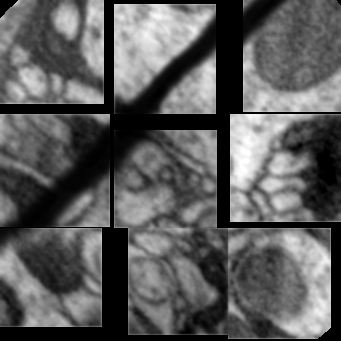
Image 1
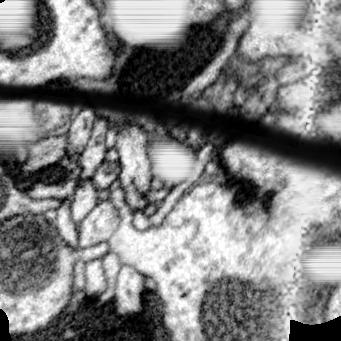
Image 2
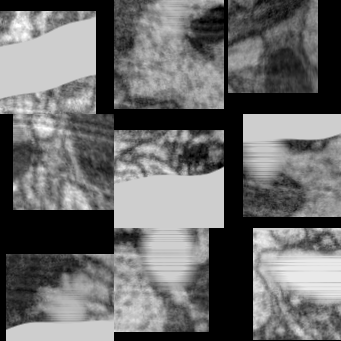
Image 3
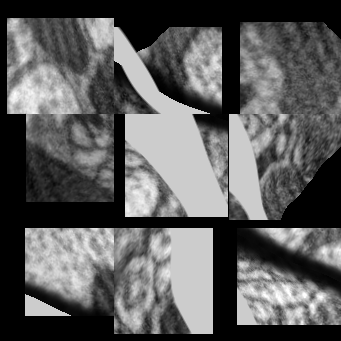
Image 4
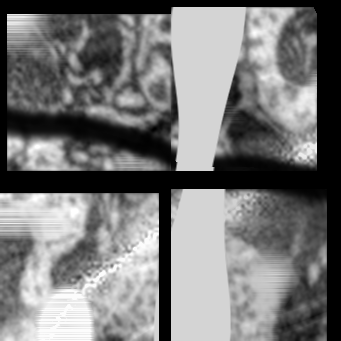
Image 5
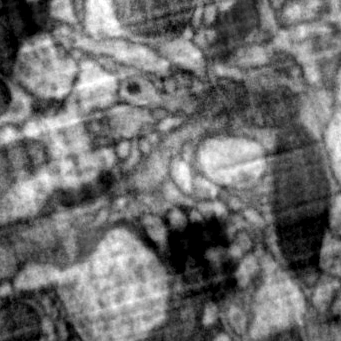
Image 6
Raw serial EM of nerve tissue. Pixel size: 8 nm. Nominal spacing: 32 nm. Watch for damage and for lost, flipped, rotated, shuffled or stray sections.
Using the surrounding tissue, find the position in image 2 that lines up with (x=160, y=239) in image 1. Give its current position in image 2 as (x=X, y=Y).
(x=85, y=130)

